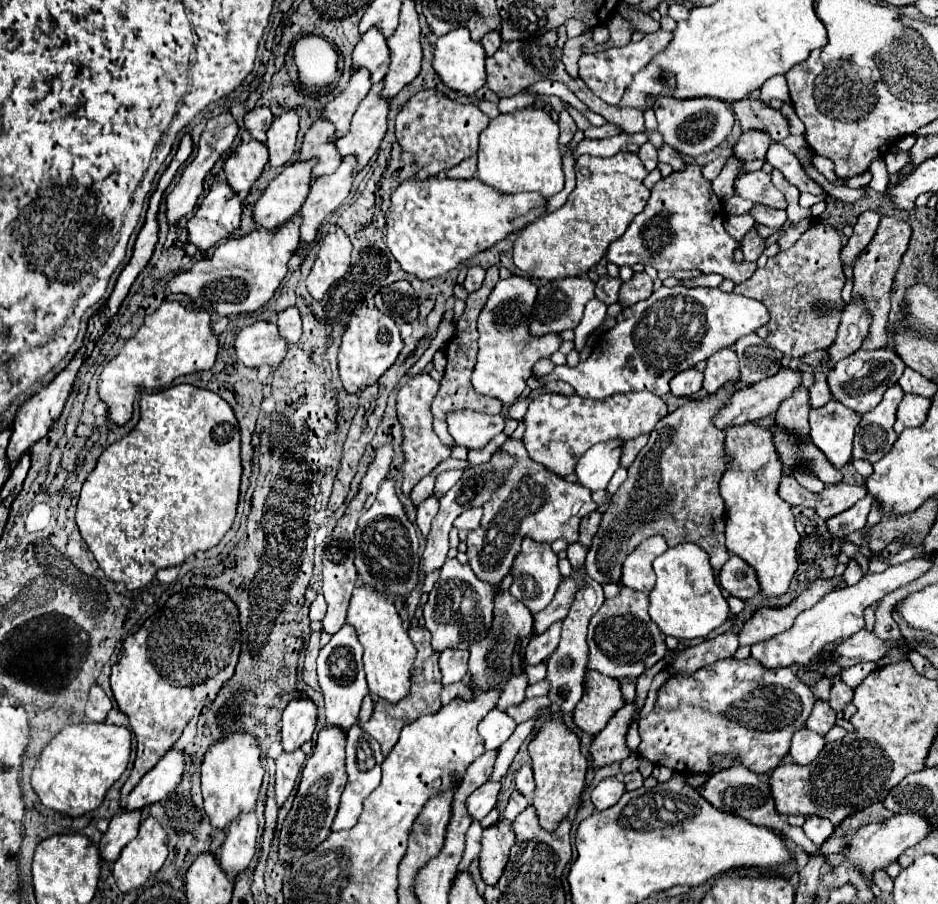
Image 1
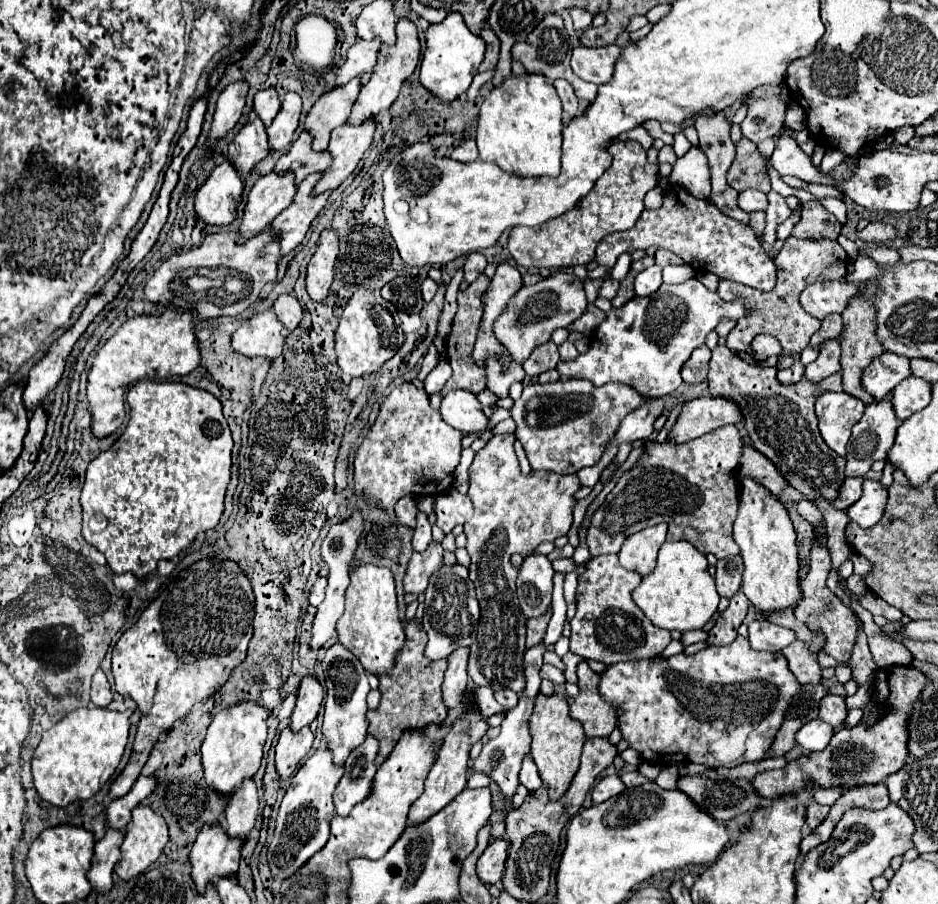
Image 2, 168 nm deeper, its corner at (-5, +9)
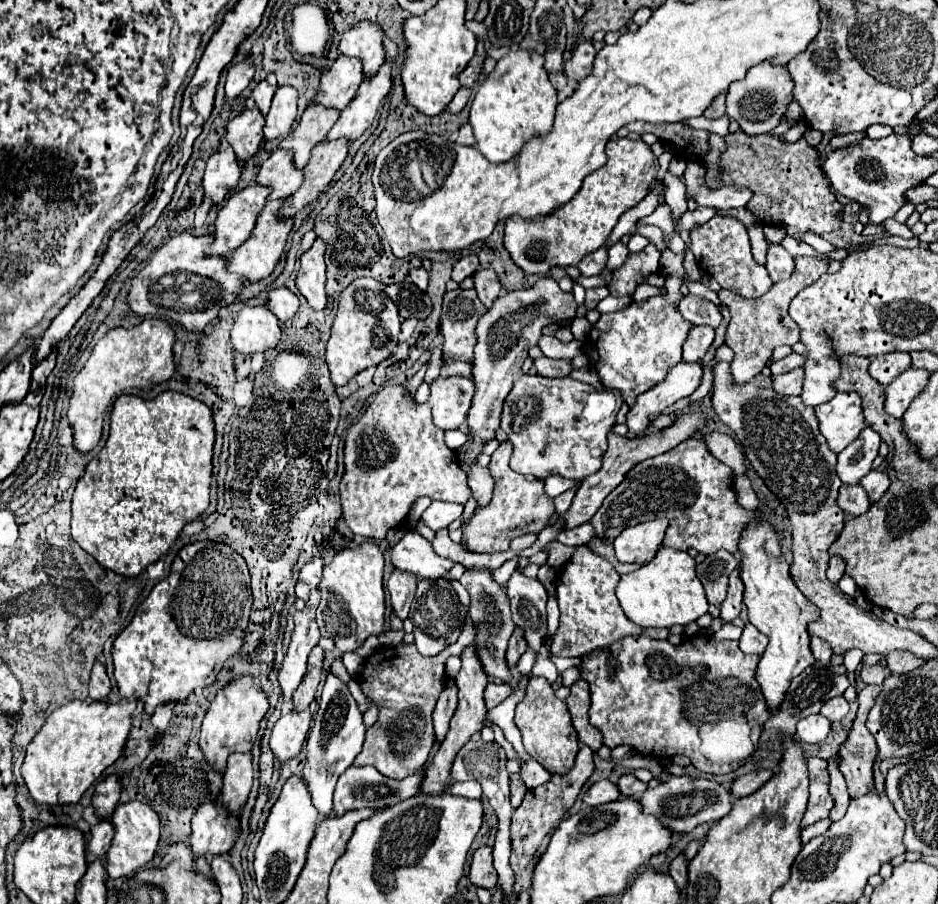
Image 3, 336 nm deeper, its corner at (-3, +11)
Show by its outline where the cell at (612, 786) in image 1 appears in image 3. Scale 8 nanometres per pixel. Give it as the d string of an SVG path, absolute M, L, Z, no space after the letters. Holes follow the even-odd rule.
M599 780L585 792L583 802L587 806L599 806L599 804L615 802L617 798L619 798L619 788L609 780Z

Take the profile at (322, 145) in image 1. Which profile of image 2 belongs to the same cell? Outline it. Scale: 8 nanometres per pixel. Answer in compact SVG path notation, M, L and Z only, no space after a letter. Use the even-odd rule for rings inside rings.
M301 132L299 138L293 142L287 154L283 154L275 166L275 172L285 172L293 170L297 184L313 174L313 172L323 172L333 164L333 156L329 150L315 152L313 150L313 136L309 132Z

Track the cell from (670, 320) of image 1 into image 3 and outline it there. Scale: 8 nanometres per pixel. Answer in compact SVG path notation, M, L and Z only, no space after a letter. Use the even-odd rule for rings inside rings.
M667 274L665 276L665 296L653 296L643 302L633 302L627 308L603 314L599 322L591 330L589 338L589 362L591 368L597 370L599 380L609 390L621 390L621 398L631 408L639 394L647 392L663 376L667 376L667 368L675 366L677 360L681 360L681 346L687 338L687 332L693 324L683 320L683 316L677 310L679 300L683 298L679 294L679 288L683 284L681 276Z

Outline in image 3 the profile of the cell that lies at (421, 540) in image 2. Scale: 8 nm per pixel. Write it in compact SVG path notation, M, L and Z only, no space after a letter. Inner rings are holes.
M407 532L399 544L393 546L391 564L395 570L415 574L417 582L421 582L443 578L455 562L435 554L433 546L419 536L419 532Z

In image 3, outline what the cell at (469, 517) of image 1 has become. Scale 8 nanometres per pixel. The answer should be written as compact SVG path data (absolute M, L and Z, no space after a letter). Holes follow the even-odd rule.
M431 502L431 506L421 514L421 520L431 530L441 530L441 528L447 528L453 520L461 518L461 514L463 514L463 506L461 504Z

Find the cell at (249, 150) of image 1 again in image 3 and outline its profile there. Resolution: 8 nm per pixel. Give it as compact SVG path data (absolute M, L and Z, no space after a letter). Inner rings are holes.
M243 108L233 120L229 120L225 140L233 148L239 162L257 154L263 142L263 114L259 108Z

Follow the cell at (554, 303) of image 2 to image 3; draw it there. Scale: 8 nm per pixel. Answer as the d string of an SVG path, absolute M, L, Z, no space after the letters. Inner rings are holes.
M539 278L533 288L501 294L477 324L475 328L477 344L475 344L473 366L471 366L471 376L475 382L475 396L465 418L467 434L471 434L473 440L465 452L457 454L459 462L469 466L467 482L473 492L473 498L477 500L477 506L487 506L491 502L495 482L491 478L491 472L485 466L475 464L475 460L483 452L485 442L495 438L495 430L499 428L499 422L501 422L503 400L507 398L509 390L513 388L513 382L521 374L521 366L525 358L529 356L527 350L537 344L537 340L541 338L541 330L547 324L551 324L551 320L571 318L575 316L575 310L577 306L571 294L563 292L553 278Z

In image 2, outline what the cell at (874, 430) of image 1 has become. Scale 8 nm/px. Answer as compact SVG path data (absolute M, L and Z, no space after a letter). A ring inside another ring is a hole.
M891 394L879 402L869 404L863 418L853 426L853 434L851 434L851 440L847 444L847 470L845 470L845 474L847 476L865 476L875 460L885 460L887 450L895 442L897 428L899 428L899 420L897 420L895 410L893 410Z

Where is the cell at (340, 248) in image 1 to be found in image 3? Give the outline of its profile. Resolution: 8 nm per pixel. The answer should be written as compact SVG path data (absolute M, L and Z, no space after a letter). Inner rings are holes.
M317 238L313 246L301 254L301 268L297 272L297 288L313 310L327 306L325 294L325 242Z

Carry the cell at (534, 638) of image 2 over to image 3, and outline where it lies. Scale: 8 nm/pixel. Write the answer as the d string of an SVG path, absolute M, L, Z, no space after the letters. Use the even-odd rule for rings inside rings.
M515 628L511 638L509 638L509 646L507 646L507 654L505 654L507 666L513 668L517 664L517 660L525 654L525 650L527 650L527 642L523 640L523 630Z

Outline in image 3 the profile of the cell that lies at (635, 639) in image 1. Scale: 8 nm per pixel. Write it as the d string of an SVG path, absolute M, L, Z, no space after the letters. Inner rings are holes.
M589 546L575 548L573 556L561 566L557 574L557 602L559 602L559 628L553 634L551 654L553 656L585 656L587 652L595 648L607 648L607 644L613 644L615 640L621 640L629 634L645 634L657 640L667 640L669 630L667 628L639 628L637 624L631 624L623 610L619 608L619 602L615 600L615 584L619 582L619 574L615 572L613 564L595 554Z

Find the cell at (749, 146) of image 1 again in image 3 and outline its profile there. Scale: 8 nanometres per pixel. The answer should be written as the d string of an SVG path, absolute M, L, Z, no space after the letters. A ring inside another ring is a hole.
M765 60L747 72L747 76L727 90L727 116L737 120L741 130L755 136L755 134L769 134L783 118L787 106L793 102L793 80L785 64L775 66L773 62Z

